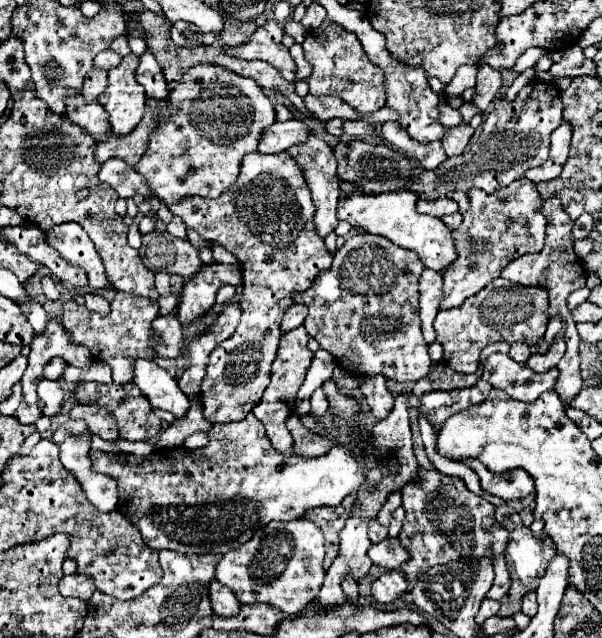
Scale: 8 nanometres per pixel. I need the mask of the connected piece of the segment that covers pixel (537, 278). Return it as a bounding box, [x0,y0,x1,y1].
[502,197,586,321]

